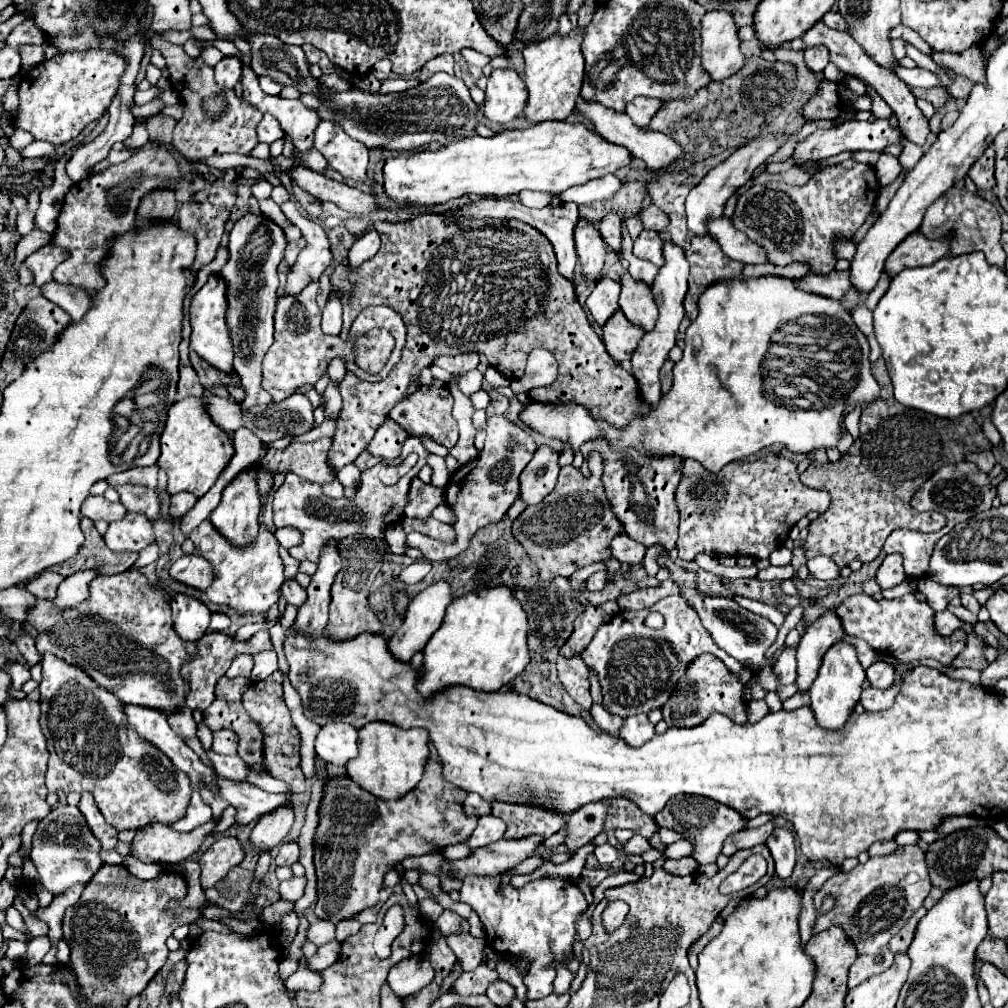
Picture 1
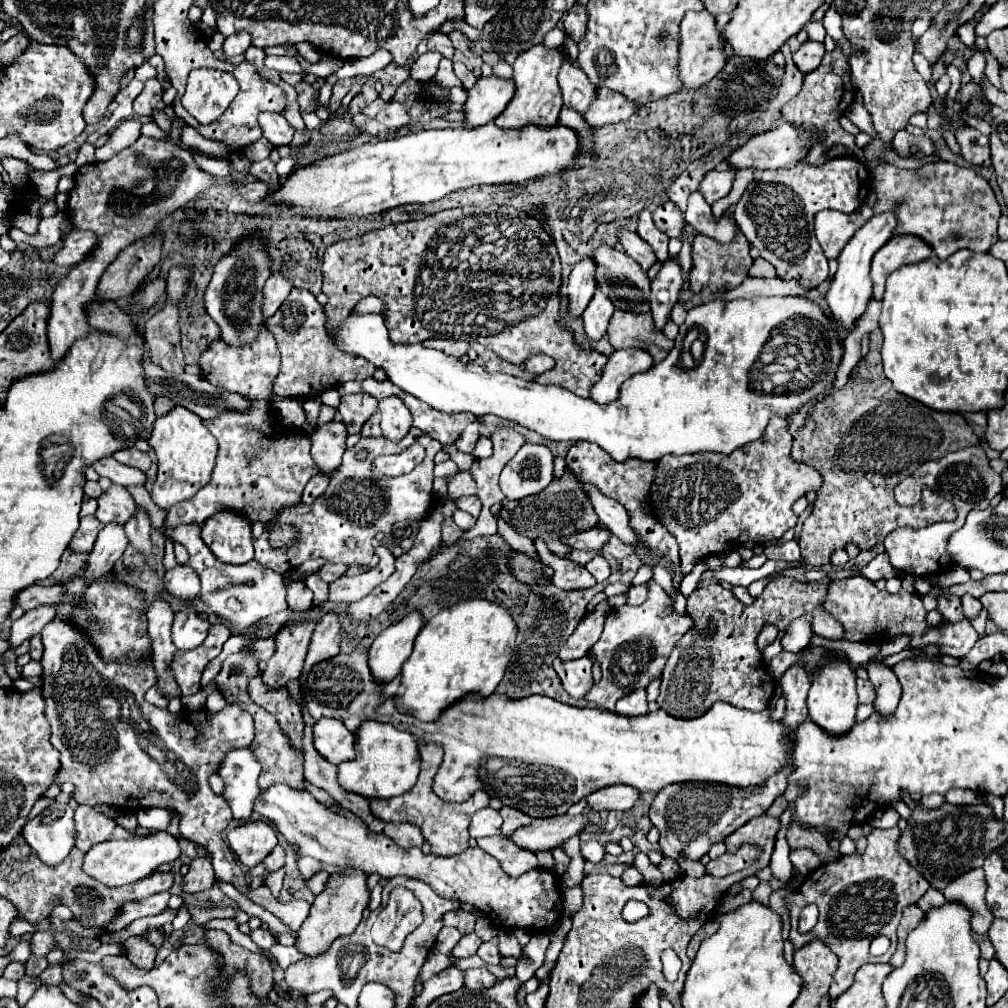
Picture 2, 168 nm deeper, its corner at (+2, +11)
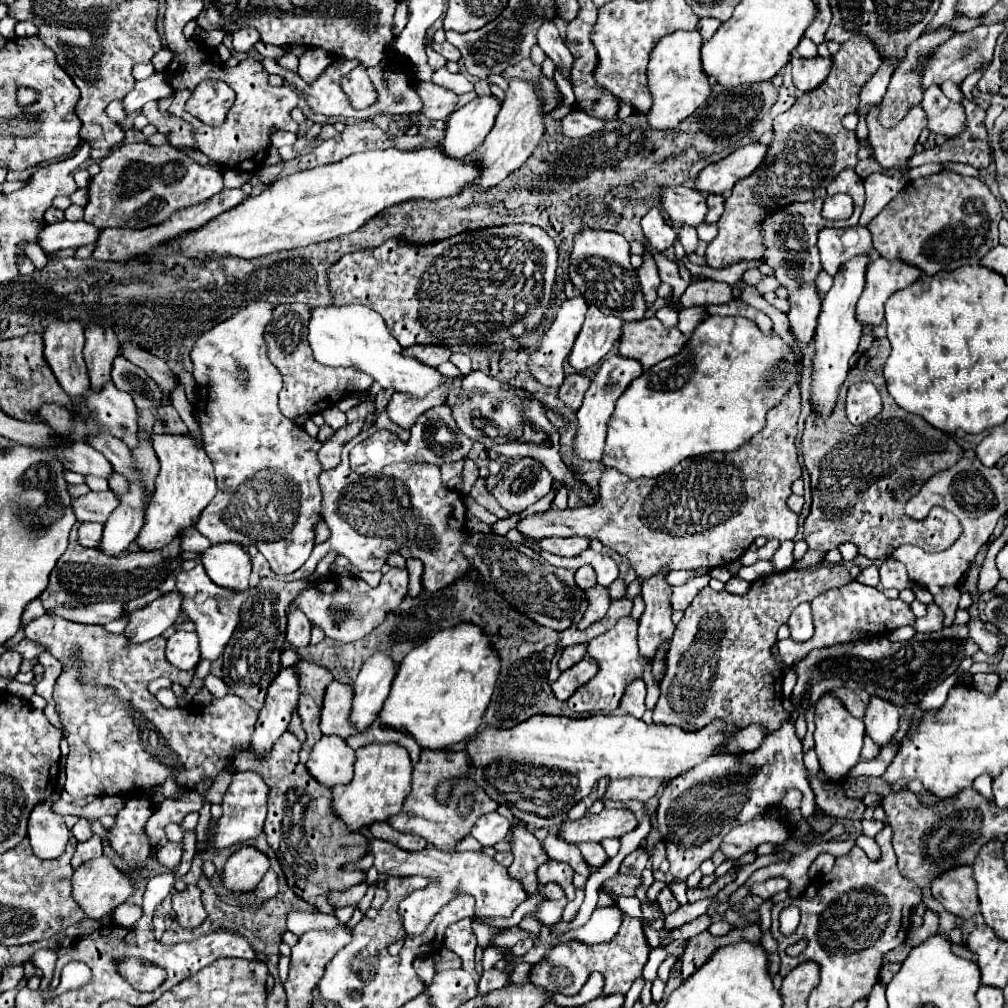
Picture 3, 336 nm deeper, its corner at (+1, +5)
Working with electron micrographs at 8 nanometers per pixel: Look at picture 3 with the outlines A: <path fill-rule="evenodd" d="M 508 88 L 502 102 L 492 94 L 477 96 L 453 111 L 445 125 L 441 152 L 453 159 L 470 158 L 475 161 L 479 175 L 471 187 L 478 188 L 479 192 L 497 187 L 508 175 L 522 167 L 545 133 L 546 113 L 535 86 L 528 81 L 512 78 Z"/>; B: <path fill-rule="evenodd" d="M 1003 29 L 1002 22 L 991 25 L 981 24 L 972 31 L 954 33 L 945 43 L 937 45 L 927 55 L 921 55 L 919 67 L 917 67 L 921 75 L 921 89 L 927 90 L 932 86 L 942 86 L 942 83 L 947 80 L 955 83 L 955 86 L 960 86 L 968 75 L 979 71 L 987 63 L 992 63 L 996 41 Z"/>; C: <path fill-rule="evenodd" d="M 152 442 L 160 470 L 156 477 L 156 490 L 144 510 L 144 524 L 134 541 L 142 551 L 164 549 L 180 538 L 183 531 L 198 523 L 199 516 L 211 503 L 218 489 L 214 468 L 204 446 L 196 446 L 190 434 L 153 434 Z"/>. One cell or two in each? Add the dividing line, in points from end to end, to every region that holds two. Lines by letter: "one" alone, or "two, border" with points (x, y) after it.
A: two, border (501, 102), (490, 129), (470, 157)
B: one
C: one

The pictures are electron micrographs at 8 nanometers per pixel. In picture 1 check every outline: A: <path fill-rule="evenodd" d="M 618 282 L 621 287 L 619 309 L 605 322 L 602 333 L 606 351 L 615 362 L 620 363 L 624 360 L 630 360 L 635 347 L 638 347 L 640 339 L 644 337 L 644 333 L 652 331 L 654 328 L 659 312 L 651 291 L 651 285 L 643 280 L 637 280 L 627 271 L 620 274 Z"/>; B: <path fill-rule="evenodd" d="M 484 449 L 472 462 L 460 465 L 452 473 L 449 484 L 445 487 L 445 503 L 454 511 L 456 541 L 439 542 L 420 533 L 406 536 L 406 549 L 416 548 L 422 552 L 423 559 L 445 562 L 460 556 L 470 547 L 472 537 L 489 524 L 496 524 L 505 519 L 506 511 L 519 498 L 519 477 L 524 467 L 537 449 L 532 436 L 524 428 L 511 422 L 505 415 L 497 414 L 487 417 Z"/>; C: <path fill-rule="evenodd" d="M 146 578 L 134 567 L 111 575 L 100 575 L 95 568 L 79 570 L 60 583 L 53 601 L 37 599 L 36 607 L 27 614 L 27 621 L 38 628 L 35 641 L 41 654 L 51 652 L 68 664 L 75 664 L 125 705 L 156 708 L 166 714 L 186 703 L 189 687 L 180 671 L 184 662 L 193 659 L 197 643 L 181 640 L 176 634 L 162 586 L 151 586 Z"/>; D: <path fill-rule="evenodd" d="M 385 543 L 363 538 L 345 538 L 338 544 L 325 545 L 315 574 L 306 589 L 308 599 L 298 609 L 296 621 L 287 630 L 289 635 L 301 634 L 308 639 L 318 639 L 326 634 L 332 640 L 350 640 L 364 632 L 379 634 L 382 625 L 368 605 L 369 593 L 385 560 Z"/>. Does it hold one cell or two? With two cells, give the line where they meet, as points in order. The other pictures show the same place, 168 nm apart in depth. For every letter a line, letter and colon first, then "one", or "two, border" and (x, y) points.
A: two, border (619, 308), (630, 322), (645, 331)
B: one
C: two, border (99, 575), (89, 584), (87, 597), (73, 607), (61, 610), (54, 606), (53, 601)
D: two, border (338, 544), (336, 547), (341, 568), (335, 575), (330, 589), (324, 633)

